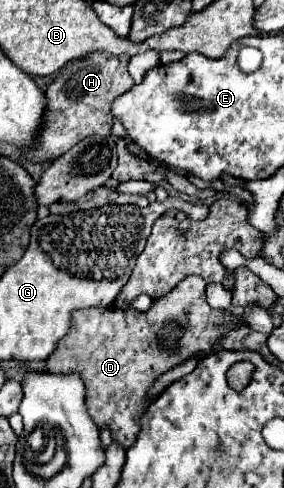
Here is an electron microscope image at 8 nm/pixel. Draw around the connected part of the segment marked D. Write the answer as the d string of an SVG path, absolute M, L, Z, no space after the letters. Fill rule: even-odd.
M186 276L176 288L172 288L166 296L154 300L150 310L138 312L134 308L128 310L116 310L116 308L84 308L74 312L70 332L66 334L66 340L58 344L54 356L48 360L48 372L52 374L78 374L86 386L86 408L90 418L96 422L96 426L108 428L112 434L112 440L120 444L122 448L130 448L136 442L136 436L140 432L140 418L144 416L148 408L148 394L154 386L156 378L168 372L170 368L182 364L188 358L196 358L202 352L214 348L220 344L220 338L234 332L238 328L238 322L242 322L240 316L234 316L228 310L214 310L206 302L204 294L206 282L200 276Z

